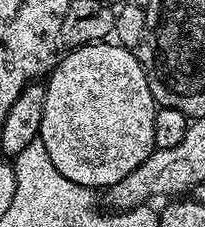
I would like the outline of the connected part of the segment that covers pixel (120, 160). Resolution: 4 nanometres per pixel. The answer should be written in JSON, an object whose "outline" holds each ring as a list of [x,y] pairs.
{"outline":[[[118,42],[85,44],[66,51],[48,73],[39,139],[47,146],[47,154],[51,154],[51,162],[55,162],[55,170],[59,170],[63,178],[71,178],[71,182],[84,188],[107,190],[115,182],[127,178],[127,174],[155,150],[153,139],[158,107],[136,51]]]}

